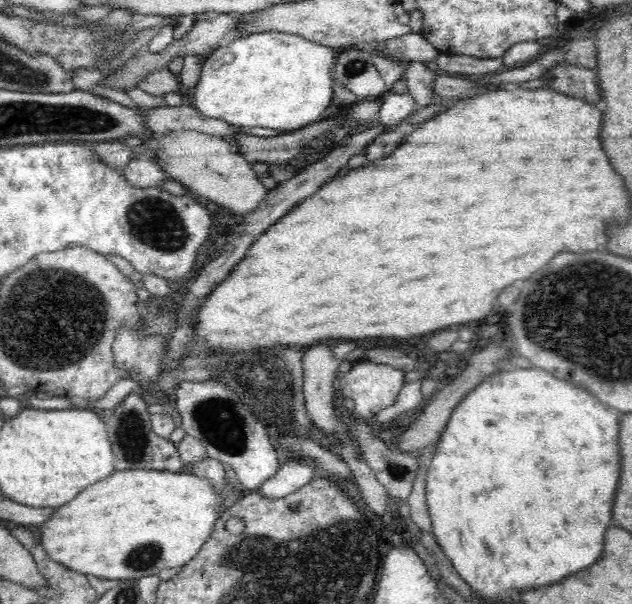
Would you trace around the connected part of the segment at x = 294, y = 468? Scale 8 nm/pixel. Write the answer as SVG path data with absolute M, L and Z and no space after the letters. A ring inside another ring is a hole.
M300 457L298 460L287 460L279 468L277 475L271 478L259 492L270 500L285 498L309 485L318 474L319 470L309 468L307 459Z

